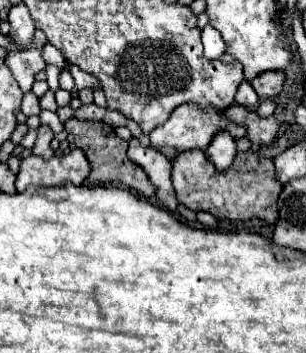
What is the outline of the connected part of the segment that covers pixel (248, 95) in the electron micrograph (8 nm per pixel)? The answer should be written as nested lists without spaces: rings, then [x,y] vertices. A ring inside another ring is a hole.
[[[244,81],[244,83],[240,83],[240,87],[238,87],[238,93],[236,93],[236,103],[240,103],[240,105],[246,105],[246,107],[258,107],[258,103],[260,103],[260,99],[258,99],[258,95],[256,95],[256,91],[252,89],[252,85],[248,83],[248,81]]]

